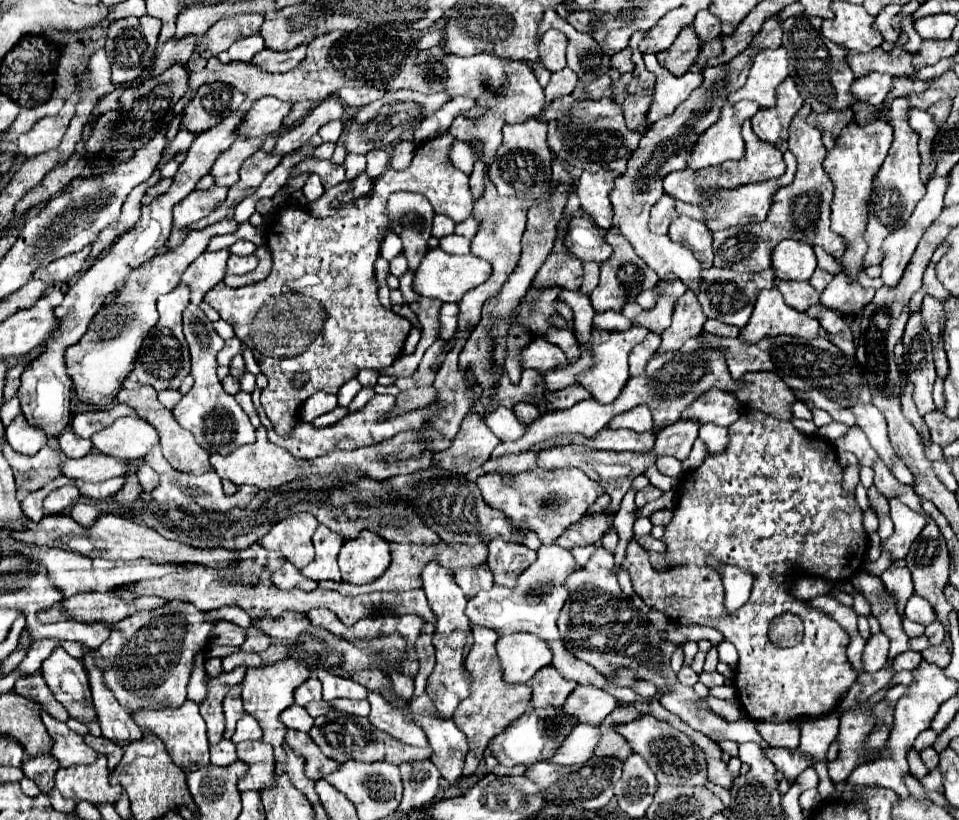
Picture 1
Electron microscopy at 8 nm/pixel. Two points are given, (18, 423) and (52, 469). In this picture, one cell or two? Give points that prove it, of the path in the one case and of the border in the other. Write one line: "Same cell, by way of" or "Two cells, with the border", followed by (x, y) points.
Two cells, with the border (5, 441), (7, 441), (7, 443), (12, 447), (12, 450), (15, 450), (17, 453), (31, 457), (35, 456), (46, 445)

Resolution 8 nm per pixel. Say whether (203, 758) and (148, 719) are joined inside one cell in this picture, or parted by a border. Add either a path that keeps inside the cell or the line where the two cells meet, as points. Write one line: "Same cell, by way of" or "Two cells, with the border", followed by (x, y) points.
Same cell, by way of (196, 750), (187, 729)

